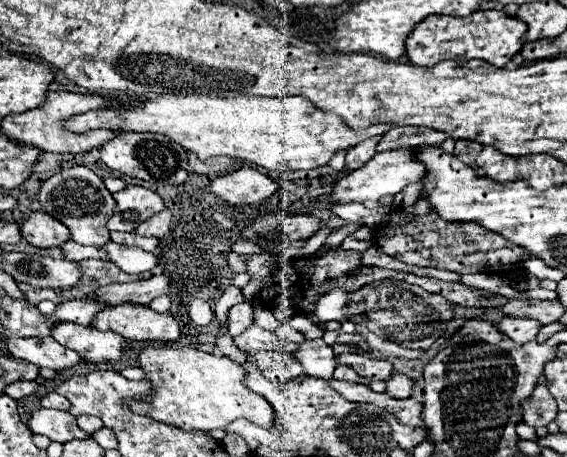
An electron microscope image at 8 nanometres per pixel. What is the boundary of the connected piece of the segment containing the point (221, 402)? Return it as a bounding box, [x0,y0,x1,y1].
[129,346,275,432]

